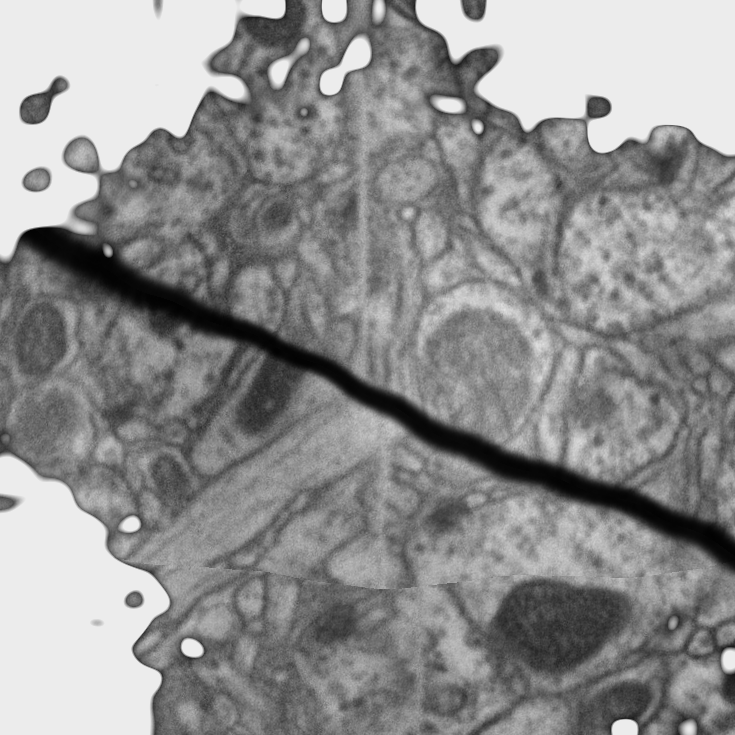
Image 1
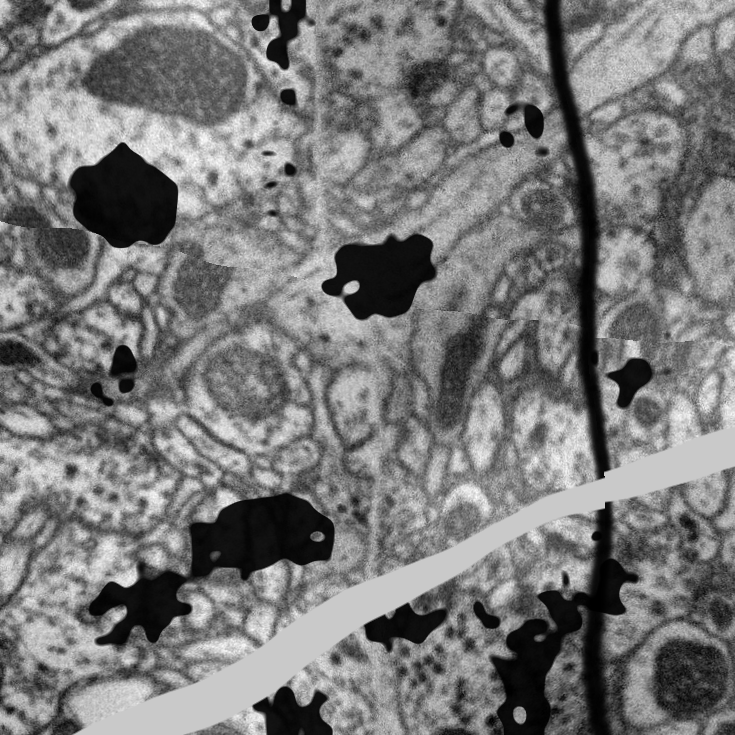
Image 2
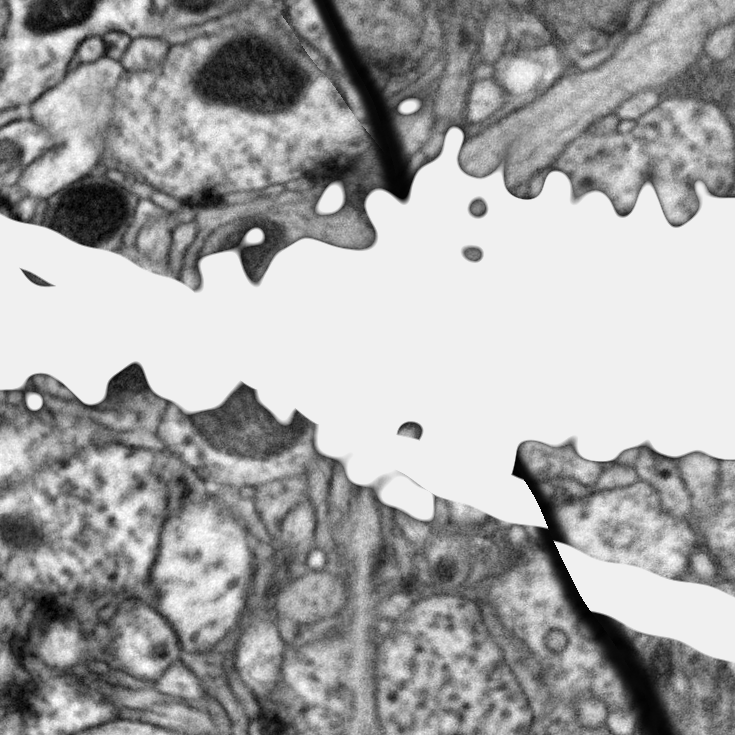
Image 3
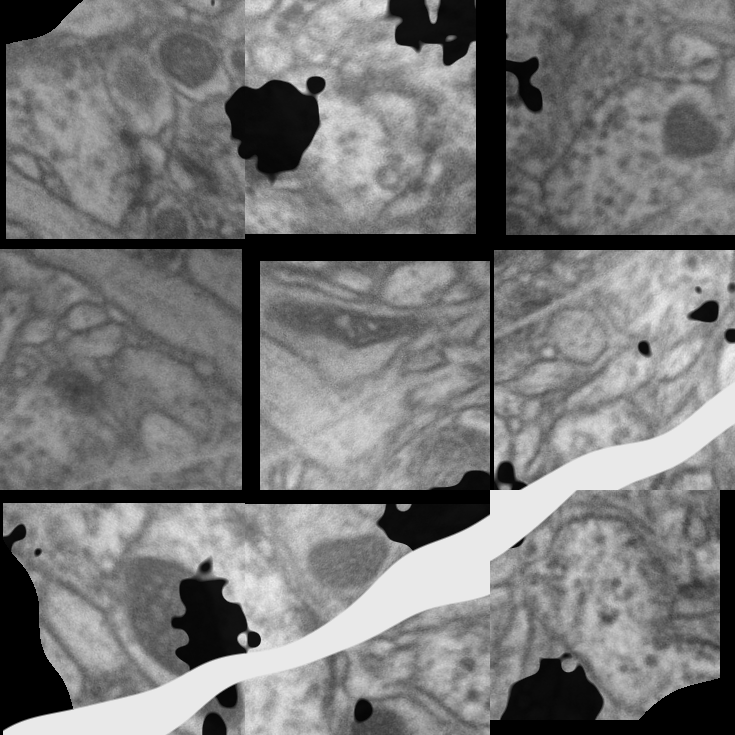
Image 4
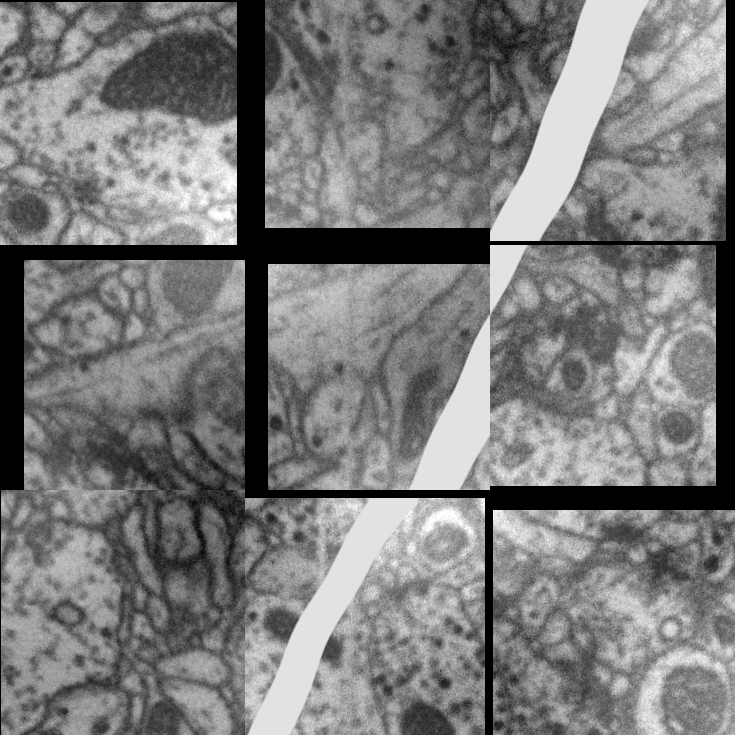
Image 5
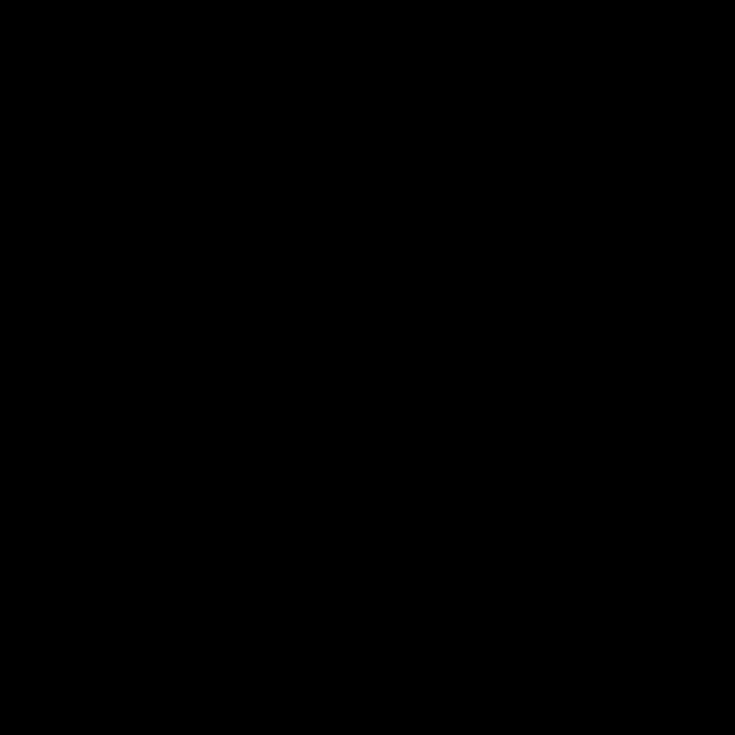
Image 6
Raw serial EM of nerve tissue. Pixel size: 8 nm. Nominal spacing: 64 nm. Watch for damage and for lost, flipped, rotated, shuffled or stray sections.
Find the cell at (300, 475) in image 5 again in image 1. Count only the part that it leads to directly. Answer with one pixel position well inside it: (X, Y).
(449, 267)

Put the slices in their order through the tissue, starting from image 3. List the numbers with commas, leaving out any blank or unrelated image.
3, 1, 4, 2, 5

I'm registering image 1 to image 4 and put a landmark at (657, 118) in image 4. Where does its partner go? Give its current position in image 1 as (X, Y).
(249, 49)

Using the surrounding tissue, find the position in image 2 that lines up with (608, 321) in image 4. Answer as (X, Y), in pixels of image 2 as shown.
(328, 582)

